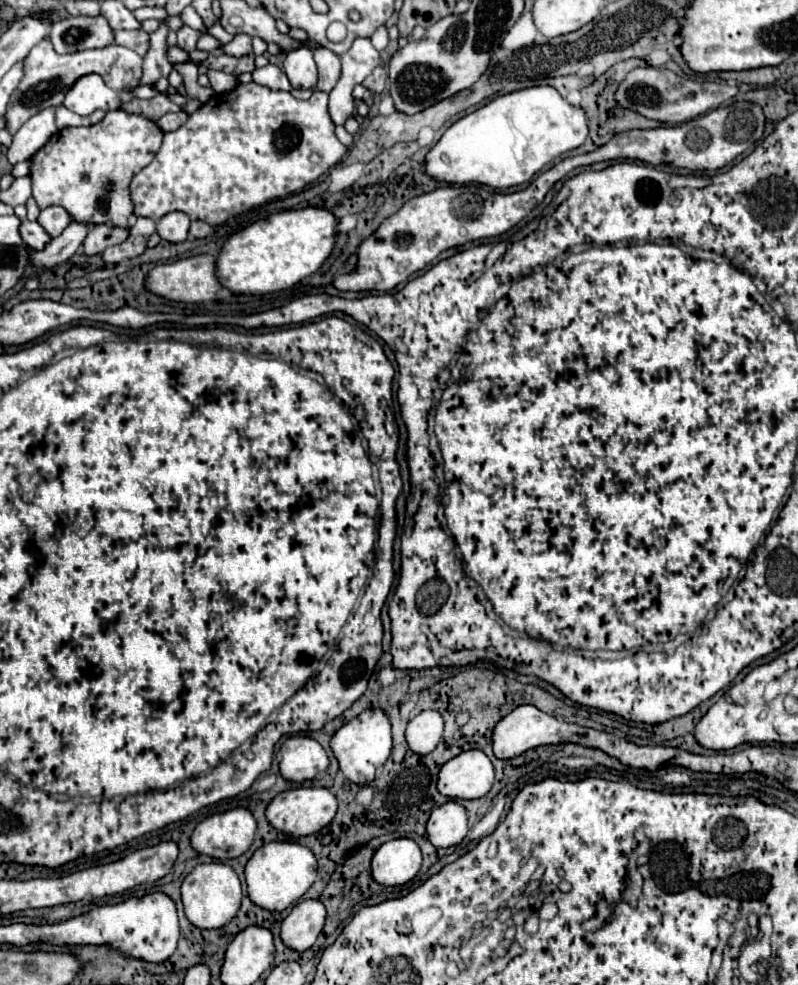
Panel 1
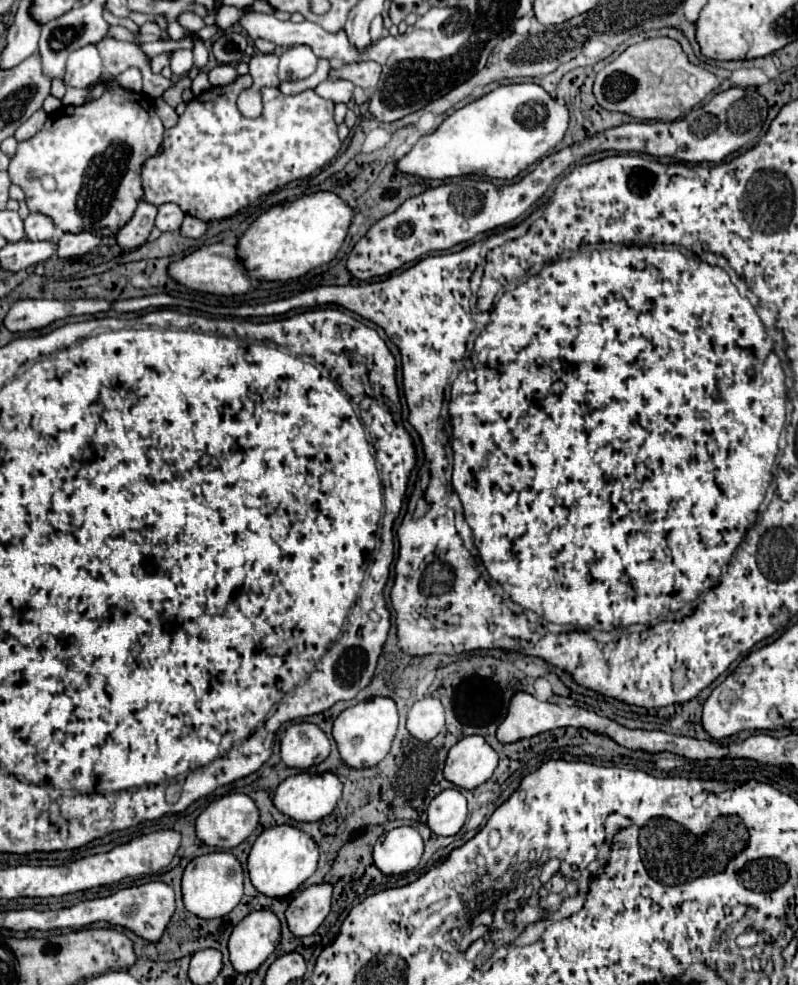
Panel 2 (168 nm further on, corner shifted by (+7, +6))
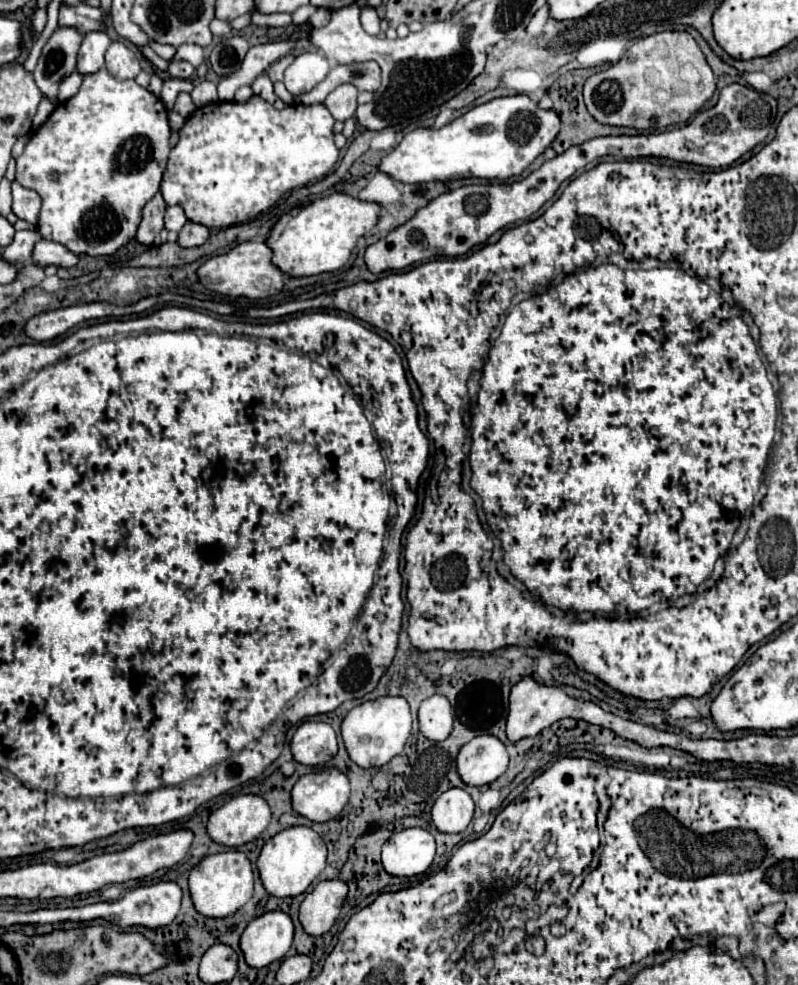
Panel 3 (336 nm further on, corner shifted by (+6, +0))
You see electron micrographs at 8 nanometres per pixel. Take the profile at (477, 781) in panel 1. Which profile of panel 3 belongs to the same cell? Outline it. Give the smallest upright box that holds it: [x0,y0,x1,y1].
[456,736,508,786]

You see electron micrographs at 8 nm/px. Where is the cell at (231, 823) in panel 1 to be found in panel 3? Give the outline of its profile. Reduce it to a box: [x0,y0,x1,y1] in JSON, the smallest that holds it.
[208,796,270,846]

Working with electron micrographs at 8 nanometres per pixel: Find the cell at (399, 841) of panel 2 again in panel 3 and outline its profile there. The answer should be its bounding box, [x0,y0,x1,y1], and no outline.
[382,828,434,876]

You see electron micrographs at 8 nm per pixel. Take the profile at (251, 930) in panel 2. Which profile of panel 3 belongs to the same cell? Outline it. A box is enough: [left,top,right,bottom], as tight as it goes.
[240,912,294,968]

